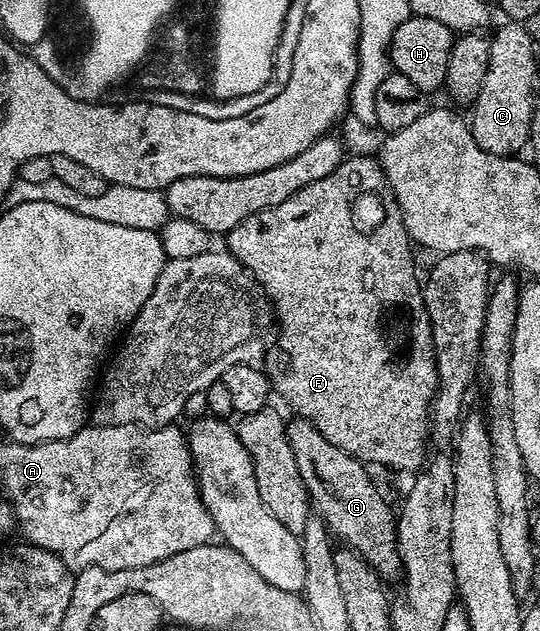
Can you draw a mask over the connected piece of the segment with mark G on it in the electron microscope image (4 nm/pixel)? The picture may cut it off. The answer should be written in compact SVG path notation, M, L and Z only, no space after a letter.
M305 418L289 419L286 428L287 439L290 440L290 448L293 449L298 472L301 473L303 483L307 486L309 501L323 518L329 533L343 545L351 546L352 549L359 552L381 579L389 580L388 578L394 577L397 579L401 575L403 566L396 546L396 516L393 510L391 512L387 502L374 486L373 480L368 476L367 470L369 469L362 462L342 452L340 448L326 440Z

